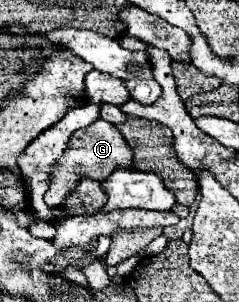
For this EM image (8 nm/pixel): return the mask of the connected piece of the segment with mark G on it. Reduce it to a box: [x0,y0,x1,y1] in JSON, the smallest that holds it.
[44,120,132,208]

